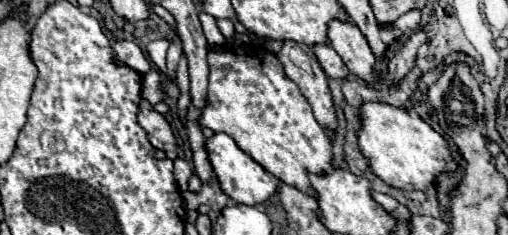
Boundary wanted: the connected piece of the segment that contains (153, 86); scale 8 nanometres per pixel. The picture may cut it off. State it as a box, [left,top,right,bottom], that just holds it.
[142,68,164,104]

